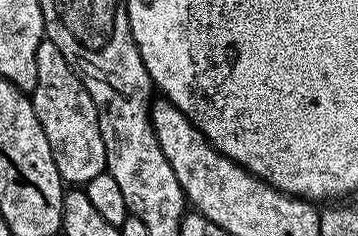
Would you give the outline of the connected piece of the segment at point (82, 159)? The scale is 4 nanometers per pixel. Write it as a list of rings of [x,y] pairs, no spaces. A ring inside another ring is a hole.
[[[44,39],[37,46],[37,86],[30,93],[31,105],[37,114],[37,122],[49,138],[53,150],[53,162],[59,171],[59,177],[67,186],[86,186],[97,174],[107,171],[105,142],[101,142],[101,126],[97,118],[97,106],[89,98],[89,90],[81,78],[65,62],[65,57],[53,42]]]

